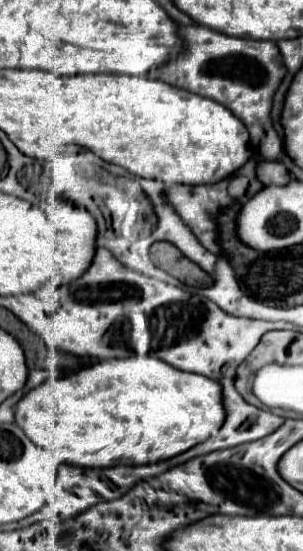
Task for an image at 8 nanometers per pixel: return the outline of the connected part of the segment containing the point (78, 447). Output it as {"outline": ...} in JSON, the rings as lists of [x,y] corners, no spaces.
{"outline":[[[126,357],[106,359],[86,367],[70,377],[48,379],[38,389],[32,389],[16,405],[16,423],[26,437],[50,451],[66,453],[64,463],[102,469],[114,465],[146,465],[172,459],[206,439],[210,439],[224,423],[222,415],[222,385],[198,373],[178,371],[158,357]]]}

